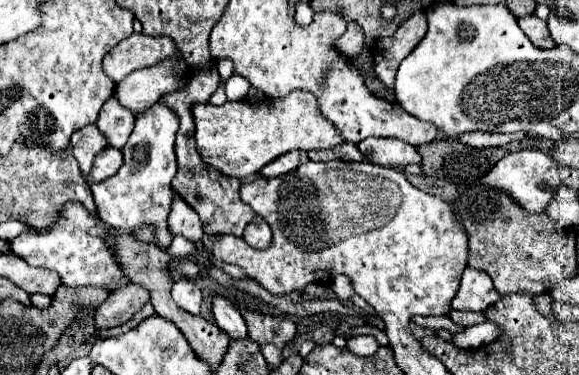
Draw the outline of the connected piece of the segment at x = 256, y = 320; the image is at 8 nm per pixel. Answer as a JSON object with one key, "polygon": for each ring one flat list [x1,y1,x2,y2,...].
{"polygon":[[241,311,241,313,249,327,249,339,253,339,259,345,271,343,279,349,285,349,297,335,295,323,285,317,271,317,255,311]]}

